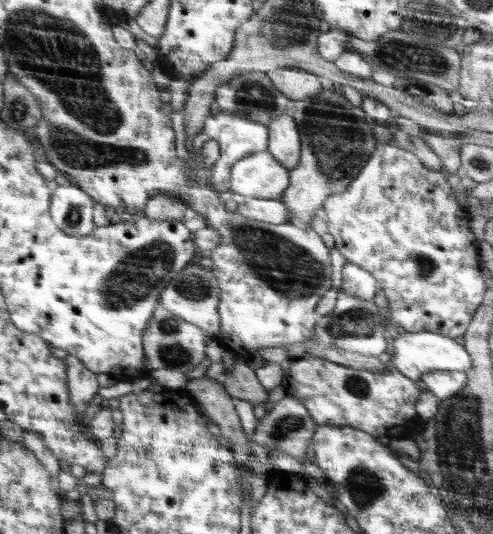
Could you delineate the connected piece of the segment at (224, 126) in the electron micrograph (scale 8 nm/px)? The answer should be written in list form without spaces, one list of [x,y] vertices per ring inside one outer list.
[[[227,111],[215,112],[209,115],[204,122],[203,128],[199,134],[193,137],[193,155],[199,156],[199,152],[207,141],[217,141],[220,146],[220,157],[213,165],[210,174],[210,185],[215,192],[230,191],[230,174],[233,164],[238,160],[266,150],[268,147],[268,128],[263,123],[236,115]]]

